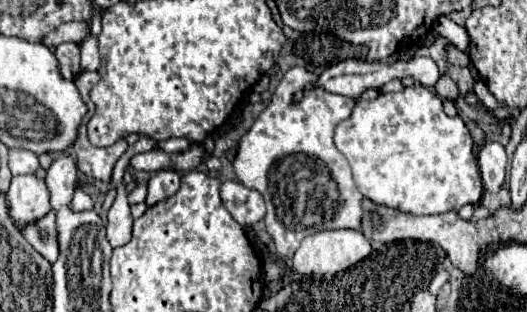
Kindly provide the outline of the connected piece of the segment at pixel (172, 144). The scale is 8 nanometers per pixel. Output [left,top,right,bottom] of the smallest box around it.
[158,138,197,153]

